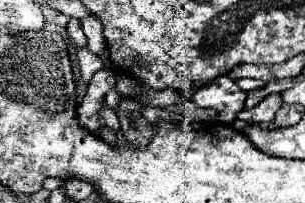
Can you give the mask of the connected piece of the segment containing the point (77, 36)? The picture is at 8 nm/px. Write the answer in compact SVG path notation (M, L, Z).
M70 19L70 23L68 23L68 35L70 35L70 39L78 45L78 47L82 47L84 43L86 43L86 37L84 37L84 31L82 31L82 25L80 25L80 19Z

